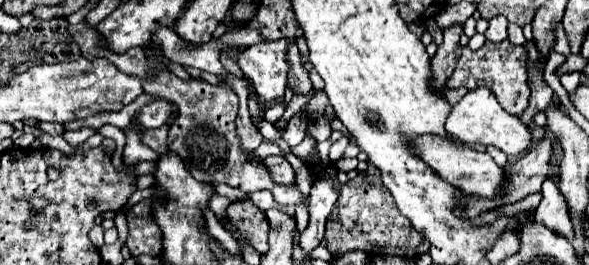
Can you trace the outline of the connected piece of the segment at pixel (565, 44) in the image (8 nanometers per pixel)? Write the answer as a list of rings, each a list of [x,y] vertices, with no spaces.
[[[559,21],[559,27],[555,27],[555,47],[556,52],[563,53],[565,57],[571,55],[571,49],[569,49],[569,39],[567,39],[567,33],[563,29],[563,23]]]

